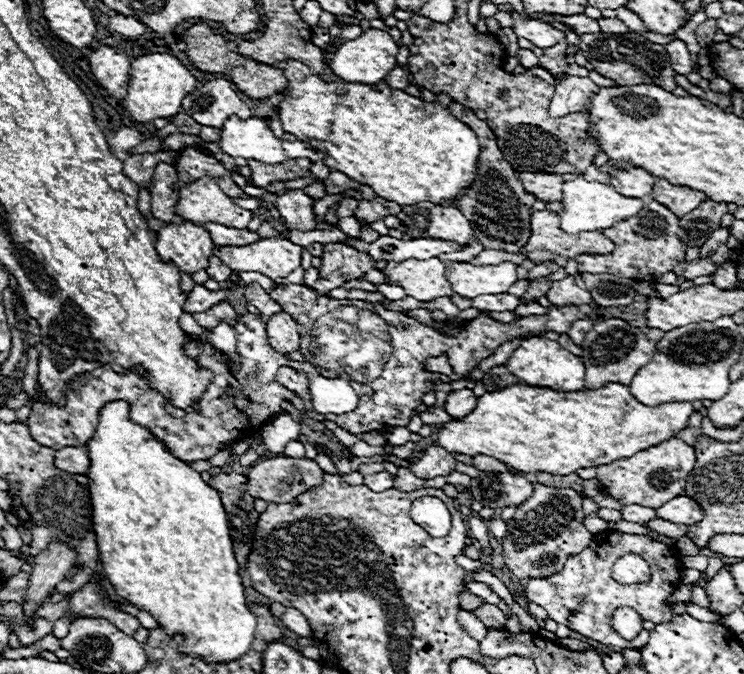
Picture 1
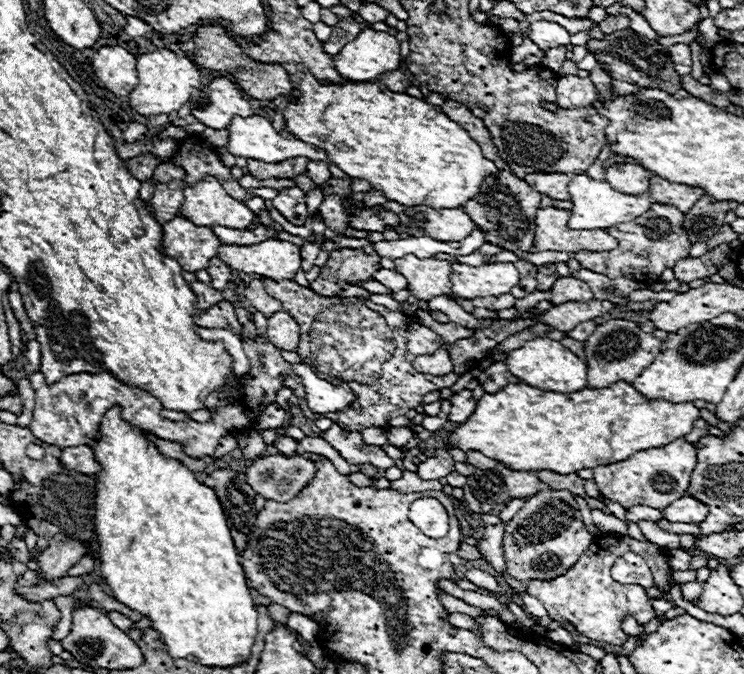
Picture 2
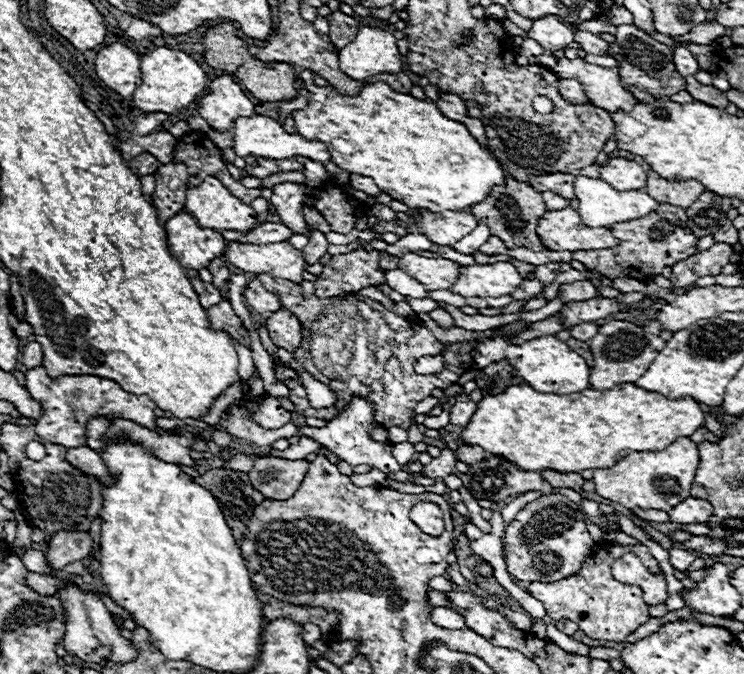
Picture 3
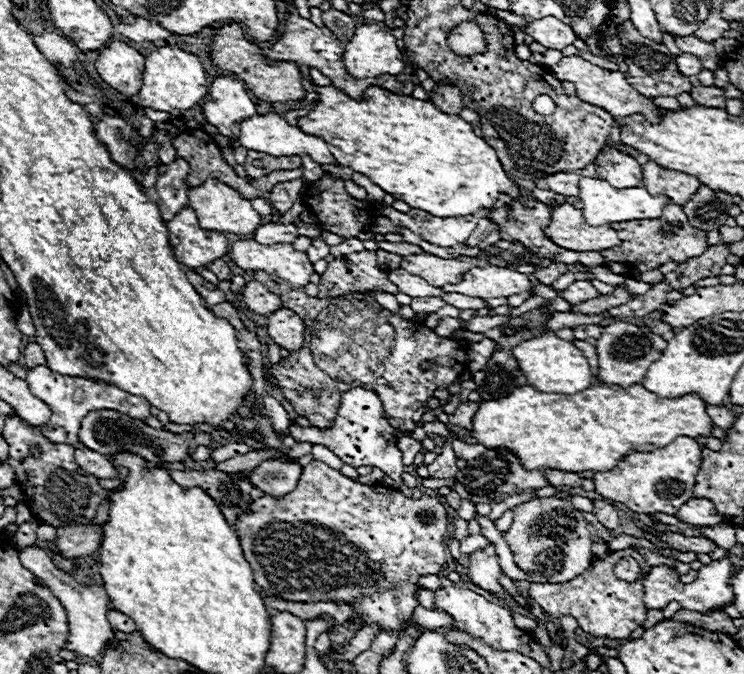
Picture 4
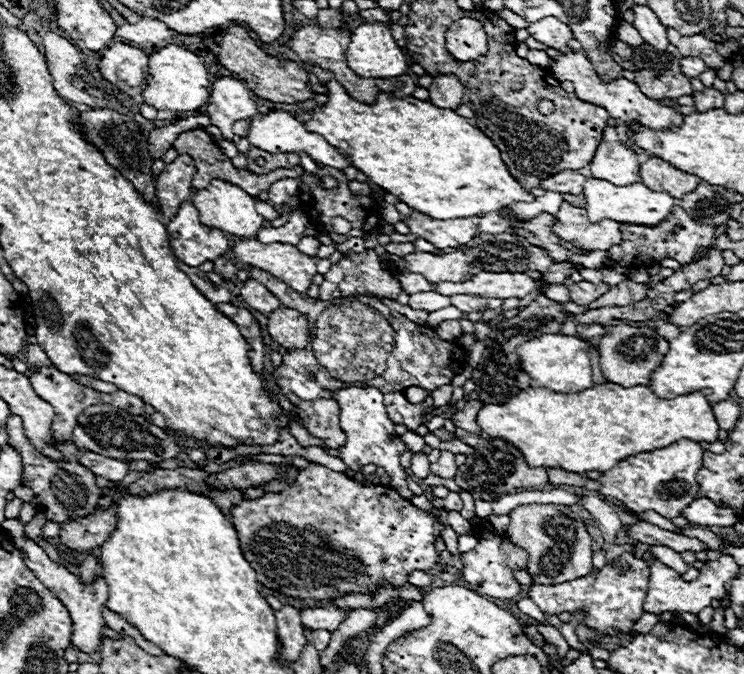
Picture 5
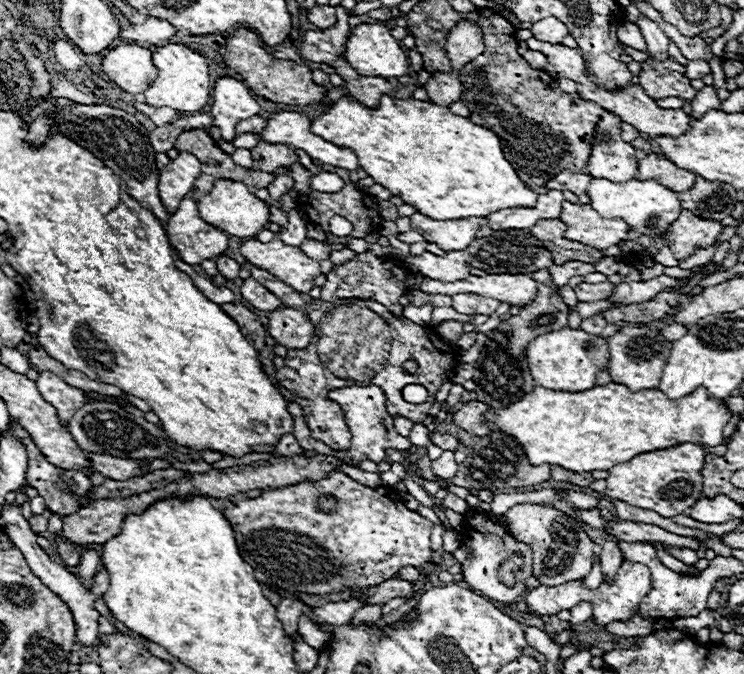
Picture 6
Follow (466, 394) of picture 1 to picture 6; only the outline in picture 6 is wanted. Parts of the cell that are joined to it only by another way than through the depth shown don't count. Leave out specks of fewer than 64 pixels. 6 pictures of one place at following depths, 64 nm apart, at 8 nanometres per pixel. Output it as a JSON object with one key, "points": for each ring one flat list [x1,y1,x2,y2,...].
{"points":[[472,400,466,402,456,414,454,414,454,424,460,426,462,430,474,434,474,436,486,436,490,432,490,428,486,426,486,422,482,420,482,414,488,410,488,406,484,402]]}

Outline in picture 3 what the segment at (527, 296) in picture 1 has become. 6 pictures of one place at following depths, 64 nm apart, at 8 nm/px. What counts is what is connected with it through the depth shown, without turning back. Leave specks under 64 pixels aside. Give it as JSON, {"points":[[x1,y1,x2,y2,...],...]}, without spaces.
{"points":[[554,262,542,264,542,266,538,266,538,268,534,270,534,276,536,276,544,286,552,284,558,274,560,274,560,264,554,264]]}

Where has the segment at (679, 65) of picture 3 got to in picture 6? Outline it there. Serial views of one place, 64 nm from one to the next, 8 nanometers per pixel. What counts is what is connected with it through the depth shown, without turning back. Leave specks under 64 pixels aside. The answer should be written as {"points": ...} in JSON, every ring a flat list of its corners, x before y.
{"points":[[688,60,688,64,684,66,686,70,686,76,690,80,698,80,698,78,704,78,706,74,710,74,710,64,704,62,704,60]]}

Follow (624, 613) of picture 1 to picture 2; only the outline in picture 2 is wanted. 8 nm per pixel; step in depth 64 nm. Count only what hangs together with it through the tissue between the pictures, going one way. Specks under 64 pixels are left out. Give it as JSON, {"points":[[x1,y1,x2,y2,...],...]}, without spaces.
{"points":[[624,616,622,618,622,632,626,636,638,636,638,634,642,634,642,630,644,630,642,624,638,624,634,616]]}

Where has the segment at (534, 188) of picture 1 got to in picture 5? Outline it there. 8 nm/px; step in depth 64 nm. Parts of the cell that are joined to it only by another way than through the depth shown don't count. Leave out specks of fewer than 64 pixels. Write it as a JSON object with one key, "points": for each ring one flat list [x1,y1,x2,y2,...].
{"points":[[562,172,562,174,554,174,546,180,540,182,540,188,544,190,550,190,550,192,560,192,560,194,582,194,582,182,586,178,578,172]]}

